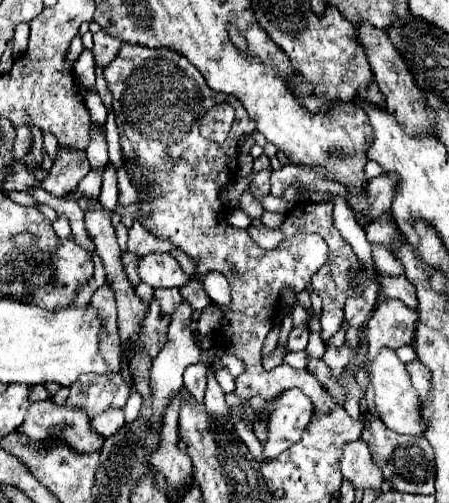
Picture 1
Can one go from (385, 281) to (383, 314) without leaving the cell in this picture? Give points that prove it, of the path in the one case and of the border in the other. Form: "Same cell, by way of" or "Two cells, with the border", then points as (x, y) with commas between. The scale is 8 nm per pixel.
Two cells, with the border (381, 295), (389, 299), (401, 300), (408, 308), (416, 310)

